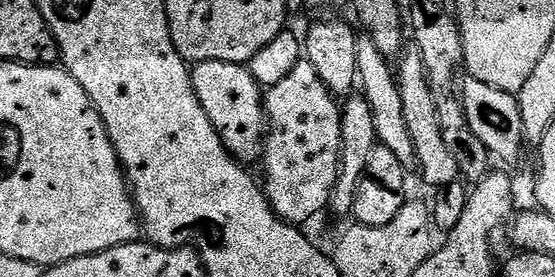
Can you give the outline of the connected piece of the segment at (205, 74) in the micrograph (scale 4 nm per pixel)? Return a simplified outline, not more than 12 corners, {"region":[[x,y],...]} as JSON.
{"region":[[210,60],[191,71],[224,147],[261,157],[264,94],[247,65]]}

